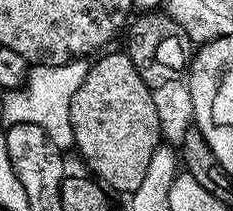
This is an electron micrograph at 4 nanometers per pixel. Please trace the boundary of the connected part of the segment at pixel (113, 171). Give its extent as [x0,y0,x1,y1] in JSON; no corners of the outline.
[69,50,161,193]

